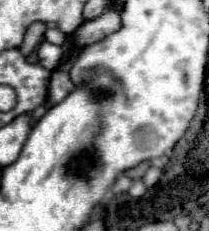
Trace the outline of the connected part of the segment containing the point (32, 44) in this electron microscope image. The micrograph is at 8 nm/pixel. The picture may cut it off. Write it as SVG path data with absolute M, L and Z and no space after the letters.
M33 22L31 26L29 26L29 30L27 30L27 34L25 34L25 40L23 40L23 44L21 44L21 54L23 56L29 56L39 44L41 44L41 40L43 40L43 34L45 34L45 24L43 22Z

